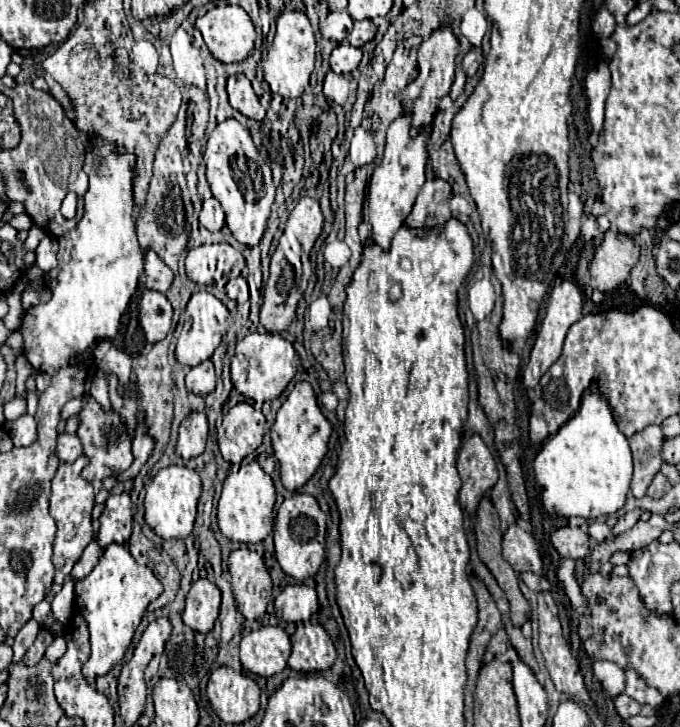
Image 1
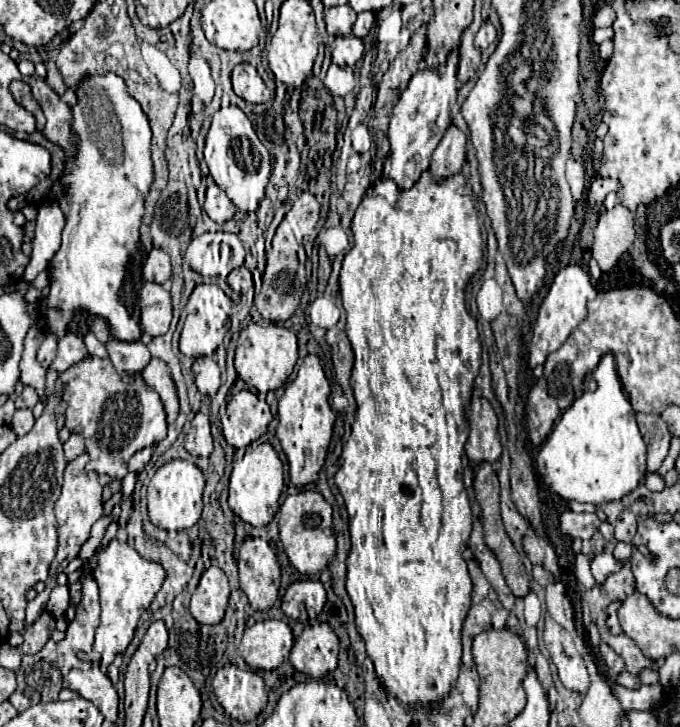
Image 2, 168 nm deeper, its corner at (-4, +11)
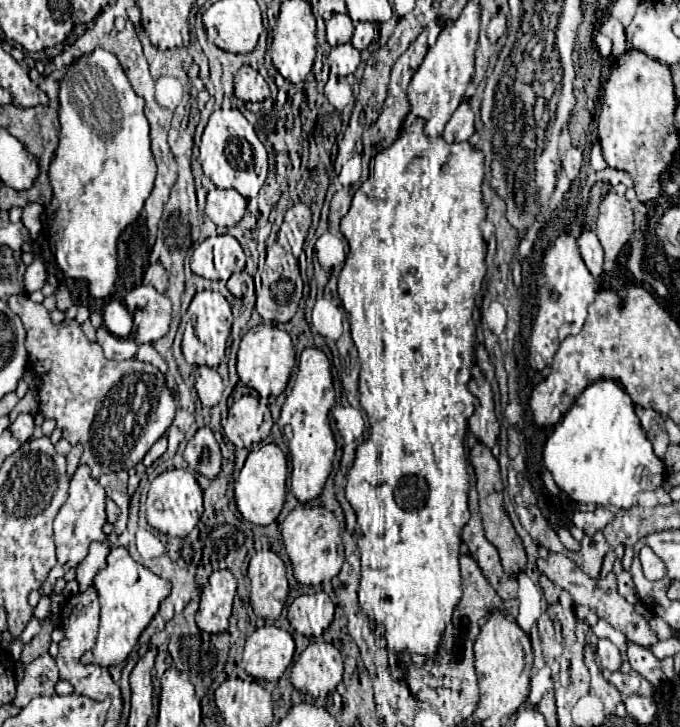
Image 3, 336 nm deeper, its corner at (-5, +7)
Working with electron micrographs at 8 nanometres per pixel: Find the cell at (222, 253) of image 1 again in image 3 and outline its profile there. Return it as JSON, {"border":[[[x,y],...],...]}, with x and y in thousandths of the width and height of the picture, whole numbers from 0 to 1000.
{"border":[[[310,325],[281,352],[281,371],[310,387],[334,388],[343,374],[357,371],[362,351],[354,336],[337,325]]]}

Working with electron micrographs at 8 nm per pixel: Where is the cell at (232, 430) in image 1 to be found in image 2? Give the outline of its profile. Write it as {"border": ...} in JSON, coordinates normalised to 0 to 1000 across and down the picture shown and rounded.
{"border":[[[356,536],[338,547],[324,578],[332,608],[344,616],[362,616],[391,597],[394,583],[400,580],[400,567],[385,547],[368,536]]]}

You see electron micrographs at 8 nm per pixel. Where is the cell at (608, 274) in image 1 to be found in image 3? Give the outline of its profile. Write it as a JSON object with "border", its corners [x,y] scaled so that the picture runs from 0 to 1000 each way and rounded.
{"border":[[[896,264],[881,281],[881,300],[875,319],[890,341],[890,374],[896,374],[904,366],[910,344],[926,331],[932,320],[928,278],[919,270]]]}

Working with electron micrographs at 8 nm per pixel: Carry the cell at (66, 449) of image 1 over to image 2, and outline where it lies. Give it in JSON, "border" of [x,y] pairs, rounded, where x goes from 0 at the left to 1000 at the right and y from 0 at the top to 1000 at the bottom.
{"border":[[[103,597],[103,602],[94,608],[97,633],[109,633],[121,622],[124,622],[124,602],[118,597]]]}

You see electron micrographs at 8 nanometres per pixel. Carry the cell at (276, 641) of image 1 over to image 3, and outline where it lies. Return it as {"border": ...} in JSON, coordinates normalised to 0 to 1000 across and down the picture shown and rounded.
{"border":[[[407,861],[378,864],[360,883],[357,919],[378,935],[407,938],[425,919],[434,883],[422,867]]]}

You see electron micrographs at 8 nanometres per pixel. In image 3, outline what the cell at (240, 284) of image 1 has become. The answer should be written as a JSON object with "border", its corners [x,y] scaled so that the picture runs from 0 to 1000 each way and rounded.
{"border":[[[344,376],[334,387],[332,393],[347,410],[356,410],[363,402],[363,392],[356,387],[353,376]]]}

